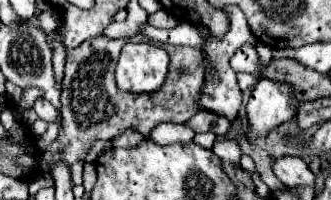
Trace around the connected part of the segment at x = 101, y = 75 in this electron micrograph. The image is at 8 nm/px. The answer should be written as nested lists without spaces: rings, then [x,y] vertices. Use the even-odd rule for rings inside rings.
[[[107,36],[89,38],[77,48],[67,50],[67,64],[65,64],[65,78],[61,88],[61,106],[63,106],[63,126],[57,140],[47,148],[39,150],[31,144],[25,144],[27,152],[37,154],[37,158],[47,162],[63,160],[69,164],[73,184],[81,184],[83,172],[83,158],[95,140],[113,140],[127,128],[137,128],[143,136],[149,136],[151,130],[163,122],[185,124],[189,116],[199,110],[201,104],[201,88],[205,84],[205,72],[197,64],[203,56],[197,48],[187,46],[173,46],[173,44],[159,44],[169,54],[169,72],[165,84],[151,94],[129,94],[121,92],[115,82],[115,68],[119,60],[119,52],[123,44],[131,40],[115,40]],[[179,68],[187,68],[189,74],[181,76]]]

